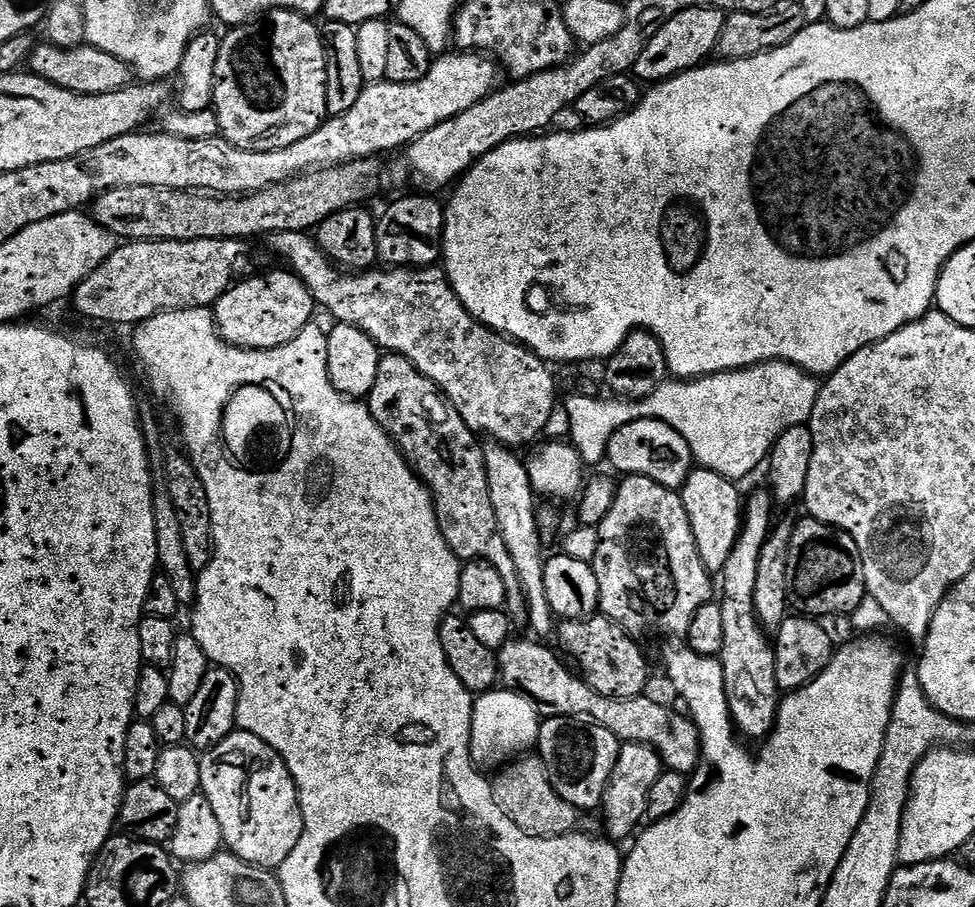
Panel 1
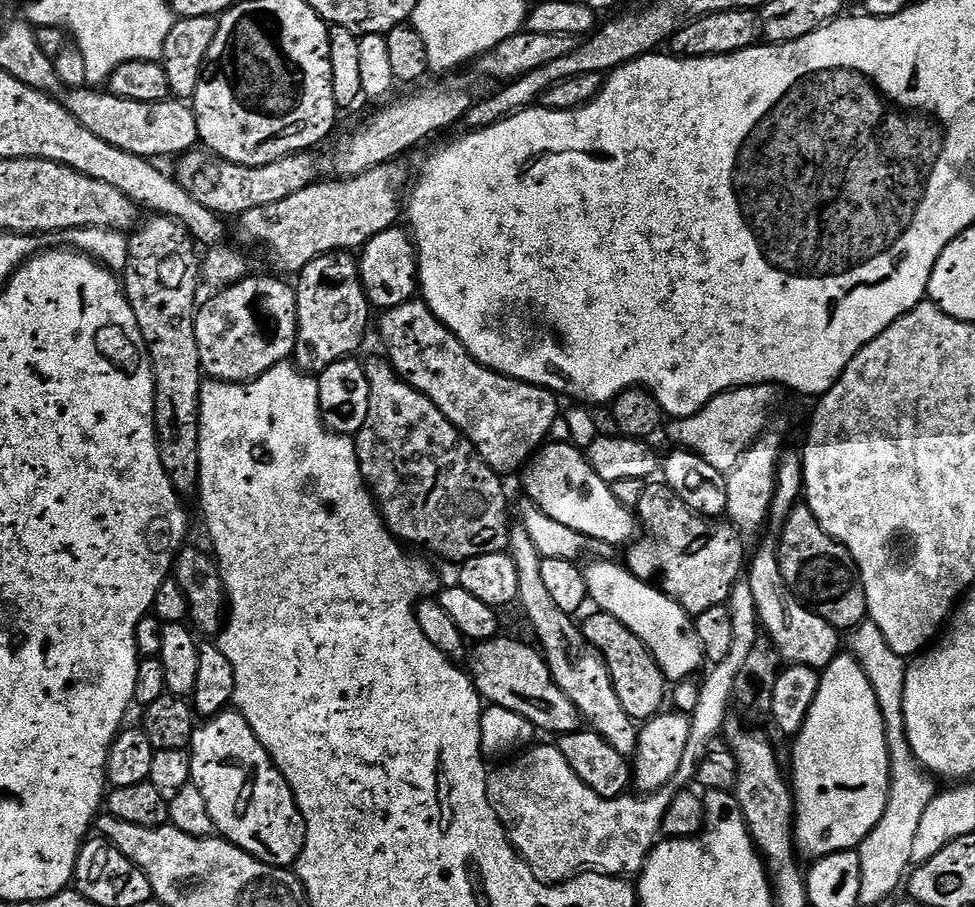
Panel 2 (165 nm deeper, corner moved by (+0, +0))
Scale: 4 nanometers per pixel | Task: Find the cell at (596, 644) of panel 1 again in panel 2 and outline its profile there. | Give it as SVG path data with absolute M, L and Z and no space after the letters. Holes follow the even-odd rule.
M599 610L593 611L593 616L582 620L582 631L586 642L593 644L602 654L606 666L610 670L610 678L614 686L614 694L618 694L618 702L622 702L622 710L630 714L630 718L637 722L651 720L659 716L666 704L666 697L670 692L669 681L665 680L654 654L618 618Z

